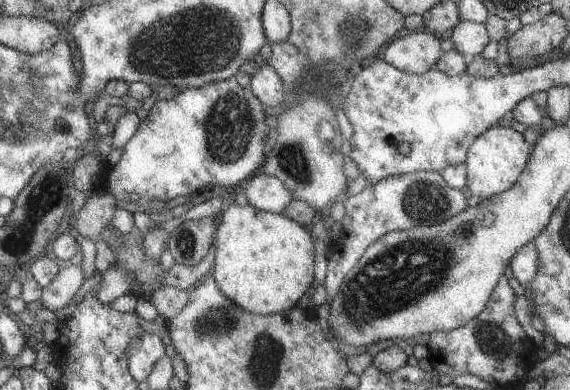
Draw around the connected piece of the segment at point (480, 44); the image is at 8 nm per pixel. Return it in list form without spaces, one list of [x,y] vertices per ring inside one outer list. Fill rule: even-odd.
[[[460,21],[448,34],[456,51],[472,58],[479,55],[491,41],[486,26],[479,22]]]

